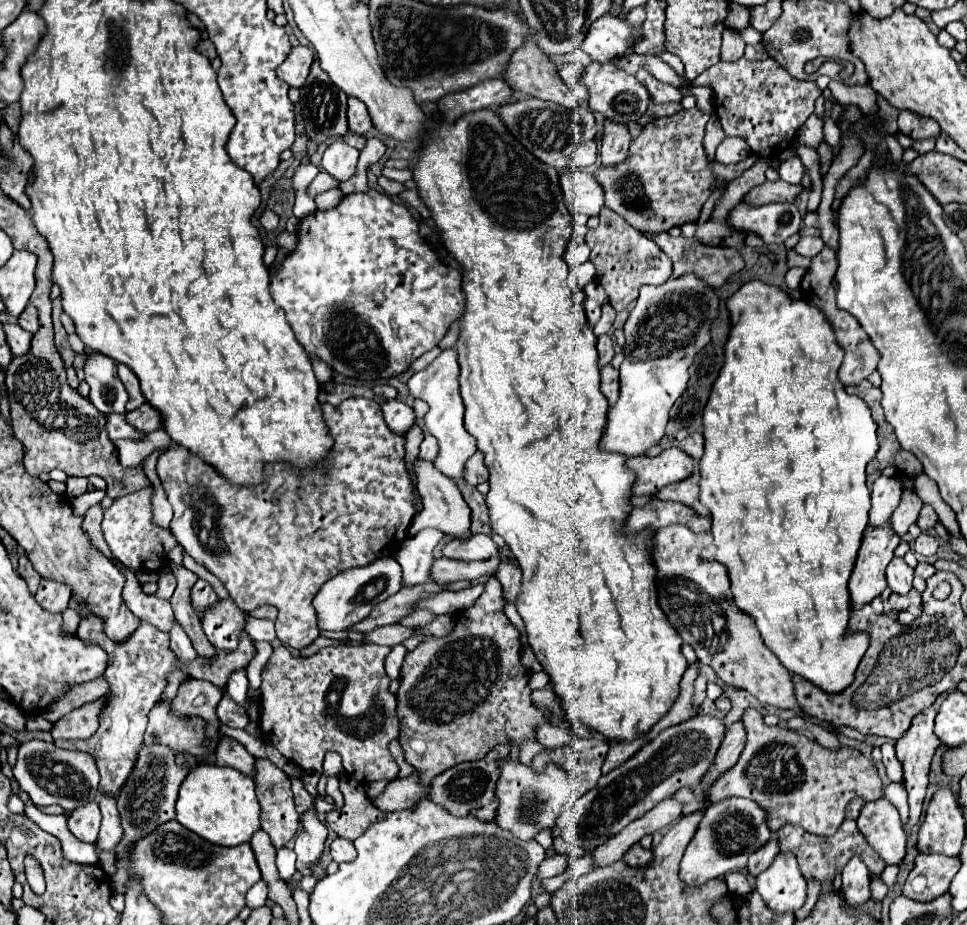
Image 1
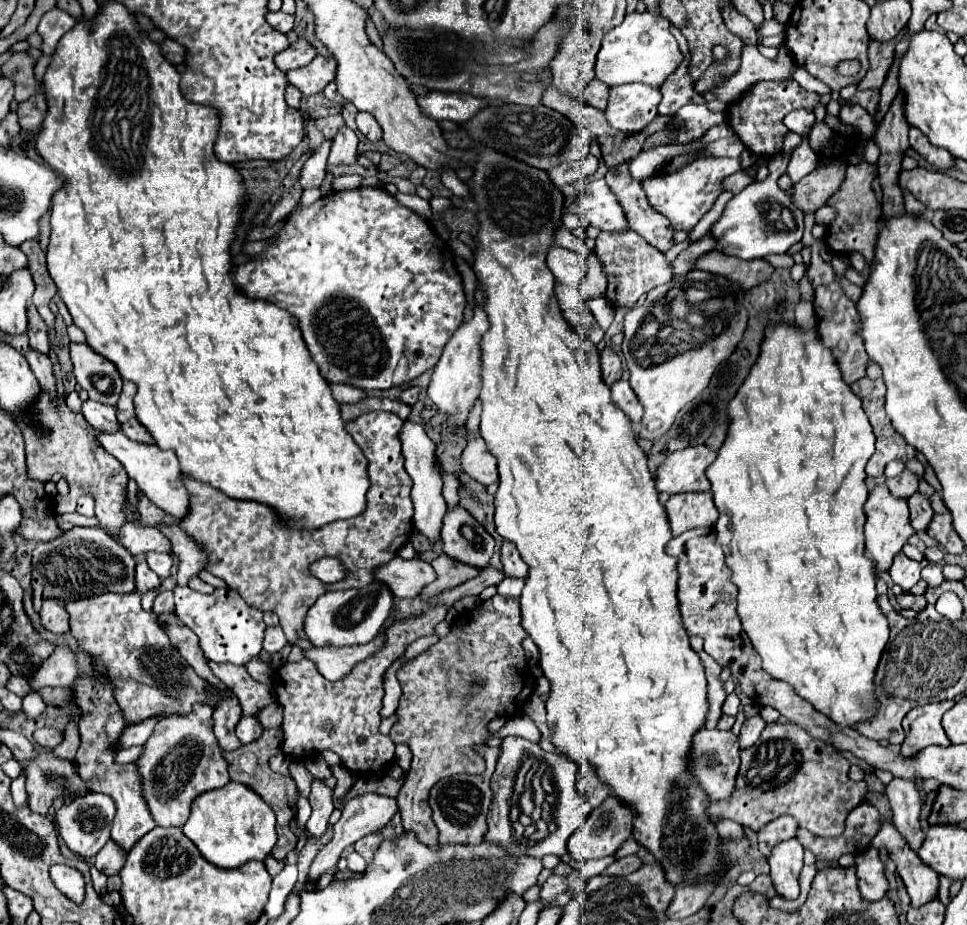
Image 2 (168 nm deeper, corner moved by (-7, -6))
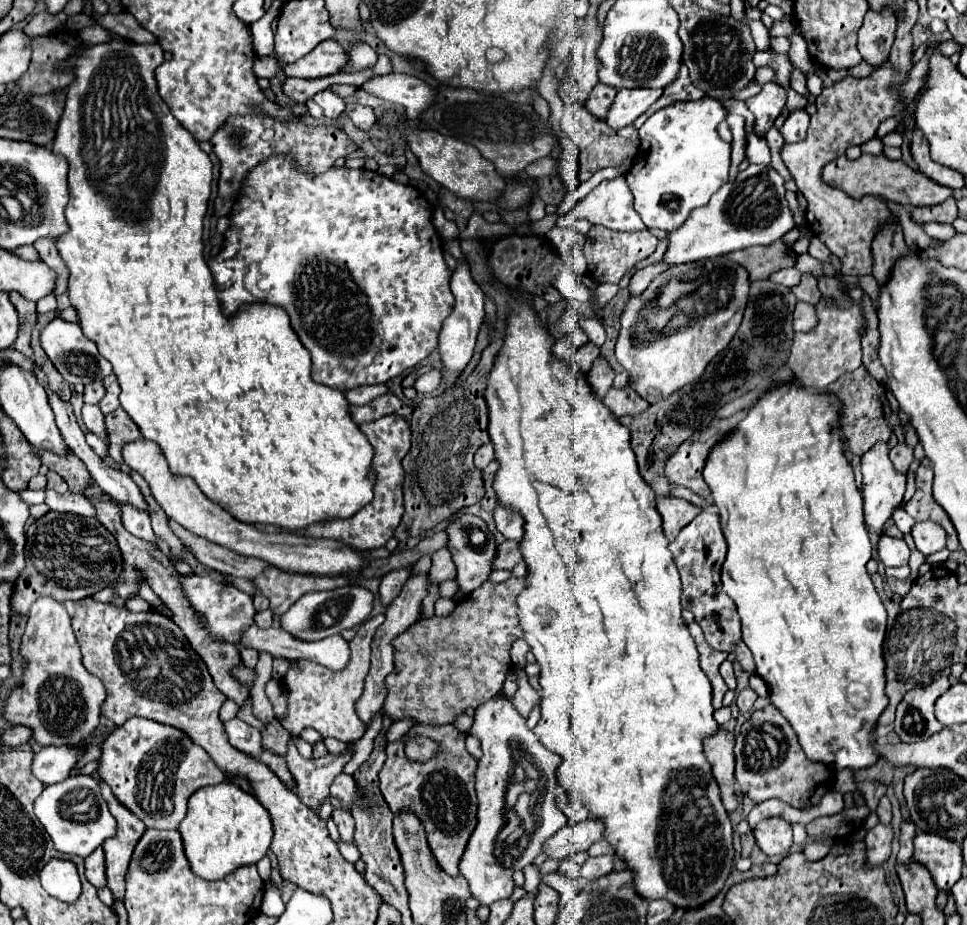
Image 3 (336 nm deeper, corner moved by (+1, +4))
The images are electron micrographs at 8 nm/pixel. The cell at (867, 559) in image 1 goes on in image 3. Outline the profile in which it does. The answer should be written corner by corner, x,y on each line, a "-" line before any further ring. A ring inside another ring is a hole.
877,440
877,444
873,444
873,448
869,448
869,452
865,452
861,462
863,462
863,512
865,512
865,522
869,524
871,530
883,532
883,524
887,520
891,520
895,506
899,506
899,502
903,500
905,474
901,474
893,468
893,462
889,460
889,444
887,442

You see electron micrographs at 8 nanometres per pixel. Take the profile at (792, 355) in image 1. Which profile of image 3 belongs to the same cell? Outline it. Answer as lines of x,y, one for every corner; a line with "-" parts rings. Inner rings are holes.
783,384
769,388
765,396
757,400
757,404
749,410
749,414
739,422
739,426
719,442
705,464
703,476
705,482
711,490
713,502
719,508
721,514
721,528
725,534
725,540
729,544
727,558
723,562
721,570
721,580
723,580
723,590
727,596
735,602
737,612
741,616
741,630
743,630
743,642
749,646
757,674
765,680
769,686
769,700
773,706
779,708
779,712
787,718
787,722
793,726
799,744
803,752
809,756
813,762
821,764
831,764
833,770
863,770
881,760
881,754
873,748
873,730
877,726
877,720
881,716
881,710
887,708
887,694
885,694
885,660
883,660
883,640
887,632
887,612
885,606
871,582
871,576
865,570
867,560
871,560
871,544
869,536
865,530
865,520
863,520
863,498
855,486
853,470
849,460
843,454
843,440
841,440
841,428
839,420
841,418
841,404
835,400
831,394
811,394
805,388

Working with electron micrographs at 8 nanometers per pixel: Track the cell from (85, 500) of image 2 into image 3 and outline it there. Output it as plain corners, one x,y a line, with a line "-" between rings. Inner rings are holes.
45,488
45,504
57,512
73,512
81,516
95,516
95,506
81,494
67,490
65,494
57,494
55,490

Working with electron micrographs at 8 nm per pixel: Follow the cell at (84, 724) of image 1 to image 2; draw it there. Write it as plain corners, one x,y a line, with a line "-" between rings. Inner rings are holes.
41,728
33,734
33,742
41,748
47,748
47,750
53,750
55,746
59,746
63,742
63,734
57,732
55,728

